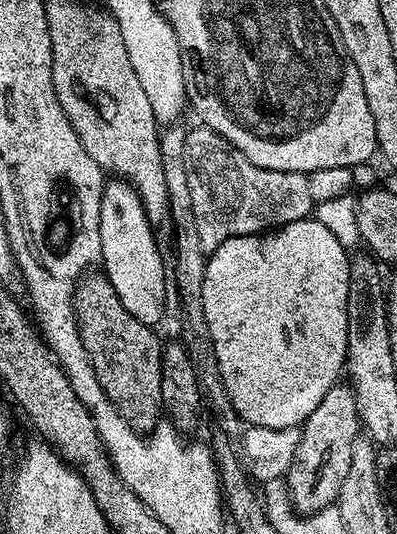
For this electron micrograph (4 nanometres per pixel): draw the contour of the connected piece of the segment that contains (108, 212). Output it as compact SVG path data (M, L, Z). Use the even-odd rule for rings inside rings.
M110 178L107 180L110 181L107 184L105 181L100 188L102 197L100 202L101 267L104 269L108 282L112 282L112 290L116 290L120 302L124 302L124 310L128 310L128 314L132 314L132 318L136 318L140 322L158 326L158 323L162 320L162 315L166 312L168 264L162 261L162 252L158 249L157 238L154 237L154 232L156 232L155 225L151 224L148 214L142 205L140 194L130 185L129 180L125 178Z

